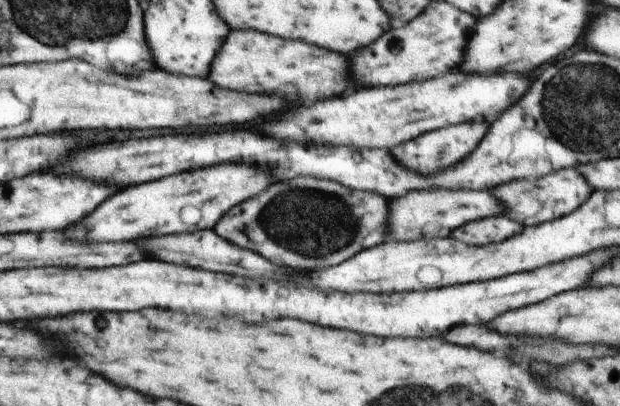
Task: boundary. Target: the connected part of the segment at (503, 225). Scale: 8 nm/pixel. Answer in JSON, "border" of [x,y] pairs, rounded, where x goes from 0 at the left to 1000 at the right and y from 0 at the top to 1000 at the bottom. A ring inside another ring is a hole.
{"border":[[[808,527],[756,547],[753,557],[731,567],[727,586],[737,586],[737,591],[744,591],[750,601],[763,601],[763,606],[779,606],[779,601],[818,591],[844,564],[842,552],[818,537],[818,530]]]}

